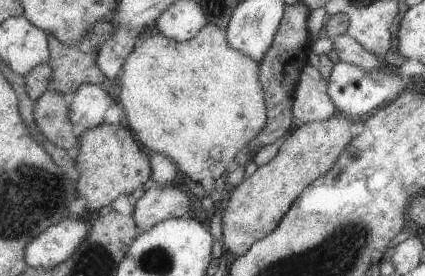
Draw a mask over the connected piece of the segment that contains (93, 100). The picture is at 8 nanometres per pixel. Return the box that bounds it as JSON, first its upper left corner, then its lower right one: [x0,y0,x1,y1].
[68,84,112,129]

